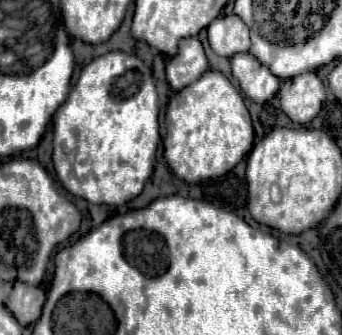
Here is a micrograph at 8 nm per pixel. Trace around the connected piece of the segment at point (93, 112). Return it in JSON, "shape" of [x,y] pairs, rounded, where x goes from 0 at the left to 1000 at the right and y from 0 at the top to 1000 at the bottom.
{"shape":[[[357,152],[269,176],[158,343],[164,522],[211,582],[263,606],[363,612],[404,588],[450,510],[462,427],[462,278],[444,212],[409,170]]]}

